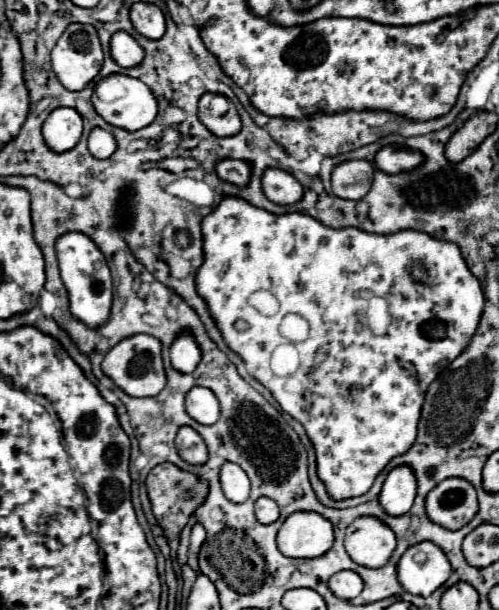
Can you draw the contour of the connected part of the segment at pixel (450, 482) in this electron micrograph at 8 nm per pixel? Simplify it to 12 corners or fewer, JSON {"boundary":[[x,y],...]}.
{"boundary":[[444,479],[426,495],[426,515],[460,529],[478,511],[466,479]]}

